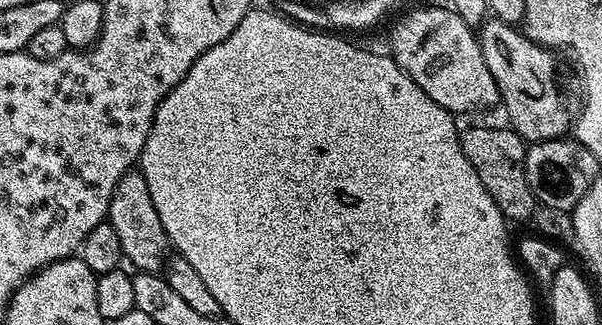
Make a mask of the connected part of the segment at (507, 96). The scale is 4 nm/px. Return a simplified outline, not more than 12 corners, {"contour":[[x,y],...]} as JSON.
{"contour":[[485,20],[482,58],[526,143],[573,128],[557,54]]}

